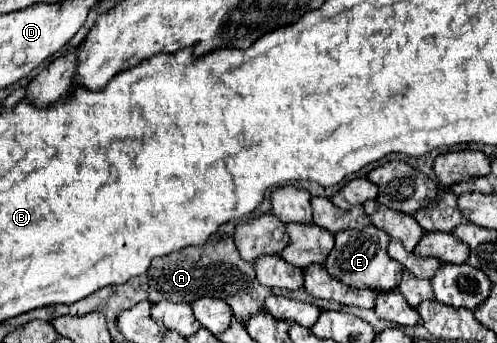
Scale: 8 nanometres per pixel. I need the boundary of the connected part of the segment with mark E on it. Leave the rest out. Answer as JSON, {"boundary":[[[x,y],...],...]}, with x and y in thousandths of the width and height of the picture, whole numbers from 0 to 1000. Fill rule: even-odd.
{"boundary":[[[757,659],[680,676],[676,711],[672,711],[660,758],[652,764],[652,776],[664,793],[664,805],[672,805],[676,816],[684,816],[708,840],[744,840],[744,845],[761,845],[761,851],[797,845],[805,828],[813,776],[781,746],[781,735],[777,735],[781,706],[785,706],[785,694],[777,688],[777,676],[761,671]]]}

